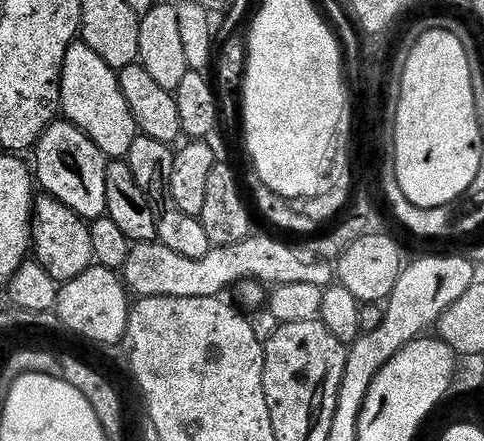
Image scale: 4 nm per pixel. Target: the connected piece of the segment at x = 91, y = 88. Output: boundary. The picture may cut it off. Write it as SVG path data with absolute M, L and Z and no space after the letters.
M80 39L69 46L63 59L61 113L64 120L77 125L108 159L128 158L131 143L135 143L139 136L117 75L118 70L107 67L107 63L103 63L103 59L99 59L99 55L95 55L95 51L91 51L91 47L87 47Z

